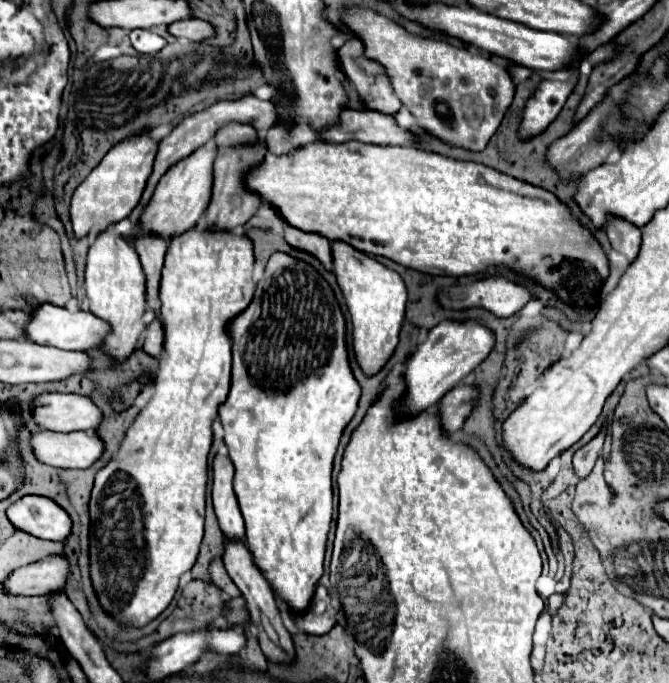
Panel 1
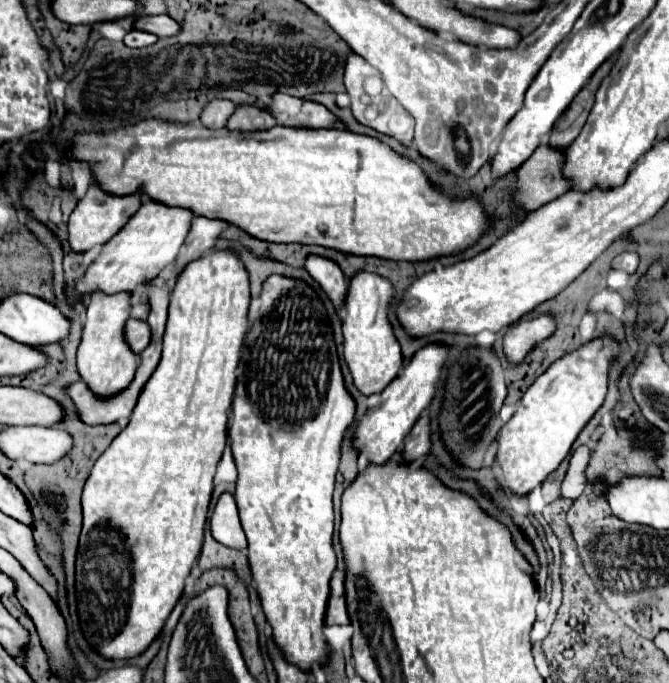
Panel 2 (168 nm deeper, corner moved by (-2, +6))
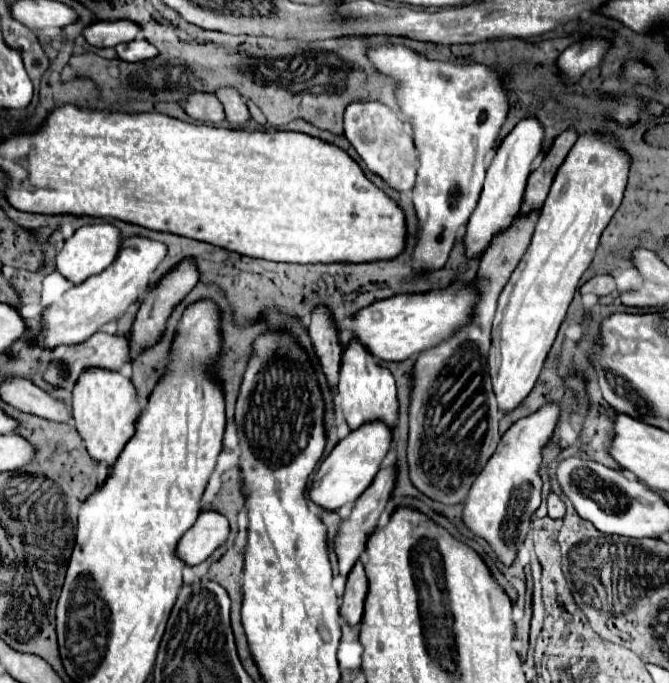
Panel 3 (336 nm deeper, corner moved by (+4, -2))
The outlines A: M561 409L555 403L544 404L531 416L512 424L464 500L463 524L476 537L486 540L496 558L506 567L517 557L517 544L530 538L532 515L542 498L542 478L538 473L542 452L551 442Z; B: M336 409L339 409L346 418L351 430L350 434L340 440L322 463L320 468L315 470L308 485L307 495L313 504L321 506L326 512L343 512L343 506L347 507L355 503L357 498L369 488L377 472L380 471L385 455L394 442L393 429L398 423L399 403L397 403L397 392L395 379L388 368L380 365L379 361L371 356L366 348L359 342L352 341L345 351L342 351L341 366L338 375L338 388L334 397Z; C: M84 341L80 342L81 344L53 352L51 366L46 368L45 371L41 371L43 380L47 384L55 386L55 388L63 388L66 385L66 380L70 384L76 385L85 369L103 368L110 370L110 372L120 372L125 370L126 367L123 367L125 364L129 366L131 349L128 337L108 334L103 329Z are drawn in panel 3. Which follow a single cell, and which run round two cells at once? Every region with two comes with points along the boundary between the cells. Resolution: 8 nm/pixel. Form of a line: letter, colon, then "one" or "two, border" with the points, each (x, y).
A: one
B: two, border (392, 430), (382, 420), (370, 420), (351, 431)
C: one

